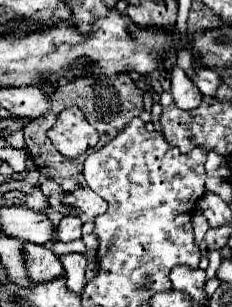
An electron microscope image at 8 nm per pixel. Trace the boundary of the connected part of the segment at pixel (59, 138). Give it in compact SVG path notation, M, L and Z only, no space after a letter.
M64 108L58 114L56 124L48 130L48 138L60 154L74 158L96 146L98 132L90 126L86 116L78 108Z

